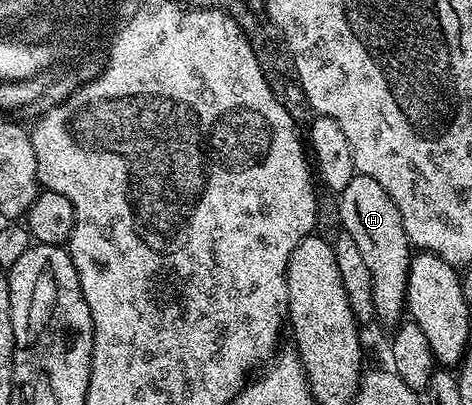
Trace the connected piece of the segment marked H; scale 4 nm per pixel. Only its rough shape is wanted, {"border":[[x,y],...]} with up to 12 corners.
{"border":[[355,174],[341,230],[372,273],[375,316],[403,318],[412,244],[392,197]]}

